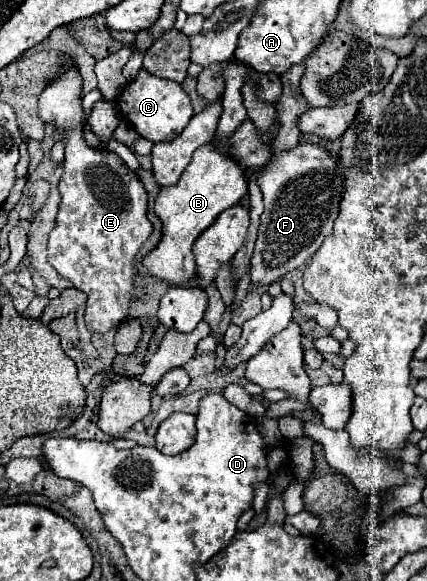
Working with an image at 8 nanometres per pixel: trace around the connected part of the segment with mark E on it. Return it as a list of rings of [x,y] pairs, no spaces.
[[[66,65],[60,77],[46,85],[46,89],[40,95],[40,117],[42,121],[48,121],[58,127],[58,133],[66,137],[66,157],[64,157],[64,175],[60,179],[60,211],[56,217],[56,225],[50,233],[48,241],[48,261],[50,265],[66,279],[74,283],[76,289],[84,291],[88,295],[86,303],[86,325],[94,333],[108,333],[116,327],[116,323],[124,321],[128,315],[128,307],[134,295],[134,257],[140,251],[140,247],[148,241],[152,233],[152,223],[146,217],[146,189],[142,181],[128,173],[124,161],[110,151],[92,149],[86,145],[82,133],[82,79],[78,69]]]

